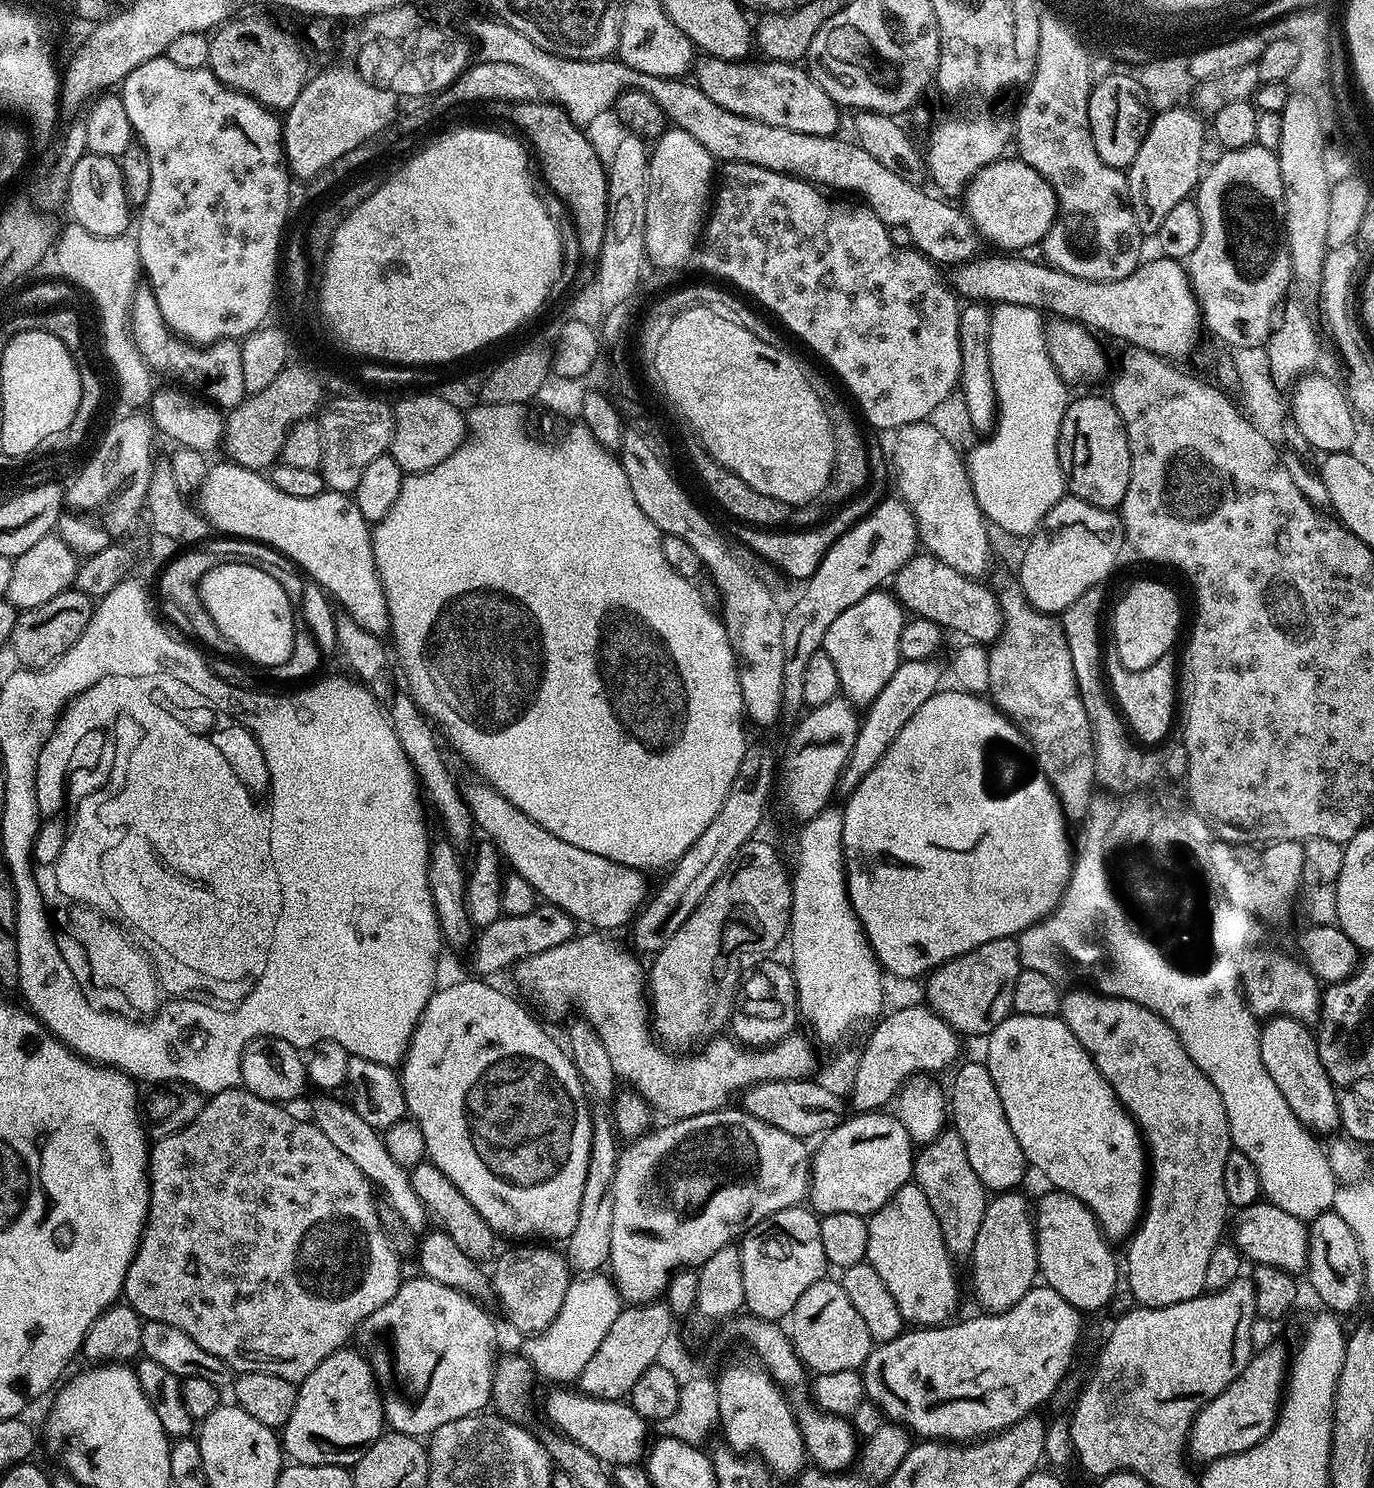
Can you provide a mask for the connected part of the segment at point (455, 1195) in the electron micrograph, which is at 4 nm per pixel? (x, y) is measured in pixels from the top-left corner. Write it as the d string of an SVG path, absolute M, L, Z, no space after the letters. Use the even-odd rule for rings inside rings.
M422 1160L422 1163L412 1166L409 1171L411 1185L414 1192L418 1194L419 1200L427 1206L428 1210L442 1222L443 1231L450 1234L450 1238L457 1243L458 1248L462 1250L467 1257L479 1264L491 1261L497 1253L495 1233L489 1223L479 1214L478 1210L466 1200L460 1190L431 1161Z

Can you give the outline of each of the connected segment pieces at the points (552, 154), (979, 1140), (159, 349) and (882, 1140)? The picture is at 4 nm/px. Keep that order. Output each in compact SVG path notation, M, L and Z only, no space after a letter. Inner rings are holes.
M548 98L530 101L502 101L489 103L486 110L500 120L509 120L524 131L523 139L530 145L534 160L540 163L540 172L548 188L557 196L559 203L571 217L576 229L579 259L586 262L599 261L602 254L602 238L606 238L608 217L608 173L609 169L600 161L597 146L591 143L588 133L581 125L572 121L566 110Z
M983 1062L962 1064L955 1069L952 1092L950 1088L951 1123L961 1136L970 1164L985 1187L996 1194L1015 1189L1024 1176L1026 1161L1018 1138L1014 1138L1014 1130L1010 1130L1010 1122L1006 1122L1006 1110L1002 1110L994 1078L990 1078L990 1070Z
M140 286L137 287L136 293L134 294L134 298L132 299L132 308L131 314L129 316L129 327L132 329L132 340L135 342L136 348L142 354L144 361L147 362L148 367L151 368L153 373L157 375L164 374L166 376L170 376L172 378L176 378L178 382L184 382L180 380L186 380L188 382L193 382L194 385L197 386L196 389L209 403L214 403L215 406L222 410L231 410L238 407L241 402L244 400L244 397L248 394L245 390L245 368L242 366L242 354L240 344L235 340L219 340L217 343L212 345L205 345L205 346L197 346L191 345L187 341L181 340L179 337L173 336L171 331L169 330L165 320L162 318L162 314L160 309L158 309L157 299L154 298L154 294L152 293L151 288L147 286Z
M888 1110L874 1112L858 1112L841 1120L840 1125L823 1133L821 1142L810 1156L812 1166L812 1182L808 1185L807 1199L817 1213L858 1214L869 1217L877 1212L893 1196L903 1184L913 1179L912 1166L914 1159L914 1143L906 1127L896 1114Z

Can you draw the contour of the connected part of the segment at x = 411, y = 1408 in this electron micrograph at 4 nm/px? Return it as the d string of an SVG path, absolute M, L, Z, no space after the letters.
M417 1275L417 1280L405 1279L398 1294L386 1302L358 1329L359 1347L376 1376L376 1383L384 1402L384 1418L387 1427L394 1432L417 1438L431 1437L438 1426L454 1422L458 1418L474 1416L492 1404L492 1383L496 1373L496 1324L483 1308L479 1299L464 1292L444 1286L442 1282Z

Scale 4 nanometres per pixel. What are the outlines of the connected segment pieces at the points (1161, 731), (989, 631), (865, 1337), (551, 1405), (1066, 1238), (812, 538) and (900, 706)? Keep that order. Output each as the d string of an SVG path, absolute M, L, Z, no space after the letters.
M1108 650L1102 656L1102 668L1106 673L1106 683L1110 695L1124 723L1128 725L1131 735L1141 745L1160 746L1172 728L1172 715L1178 712L1178 664L1171 655L1158 658L1154 666L1146 670L1128 670L1122 666L1118 654Z
M917 554L896 572L894 595L913 617L934 622L949 633L961 632L969 641L988 646L999 638L1004 615L997 593L980 583L984 582L958 574L954 566L946 566L934 555Z
M825 1278L814 1282L794 1306L790 1317L792 1347L800 1363L813 1373L833 1372L834 1370L860 1370L872 1353L874 1341L866 1322L862 1322L858 1310L842 1290L839 1279Z
M556 1386L552 1390L544 1400L544 1412L552 1423L549 1425L561 1436L569 1436L609 1466L638 1464L645 1459L649 1425L633 1410L631 1403L623 1399L603 1400L600 1396L587 1396L568 1386Z
M1048 1190L1040 1201L1035 1201L1034 1223L1039 1275L1043 1283L1062 1294L1062 1298L1081 1313L1106 1307L1116 1292L1116 1279L1119 1276L1121 1279L1122 1272L1116 1269L1113 1245L1100 1231L1100 1223L1092 1211L1070 1194Z
M876 440L867 441L868 451L868 481L864 488L856 495L844 501L821 524L816 524L813 528L804 528L801 532L784 532L788 530L765 530L763 528L754 528L751 526L737 527L736 536L753 552L756 556L761 556L768 564L773 564L780 572L785 572L792 580L807 582L818 570L826 550L837 540L843 532L853 528L862 517L868 516L872 509L885 499L887 488L890 488L890 456Z
M933 658L901 662L898 670L894 670L894 675L890 677L890 682L886 682L886 686L882 686L882 694L878 694L878 698L874 698L874 702L867 705L865 712L868 713L863 713L860 729L854 742L854 750L850 754L848 765L844 767L840 775L838 788L841 793L847 794L856 789L858 782L862 782L862 778L866 778L866 774L870 774L870 770L874 770L874 766L880 761L882 754L886 754L886 750L890 750L890 742L894 742L894 738L898 738L902 726L906 726L906 722L910 722L910 718L914 718L914 713L924 705L926 698L941 691L940 679L946 676L946 672L945 669L944 672L940 669L938 661L939 659Z

